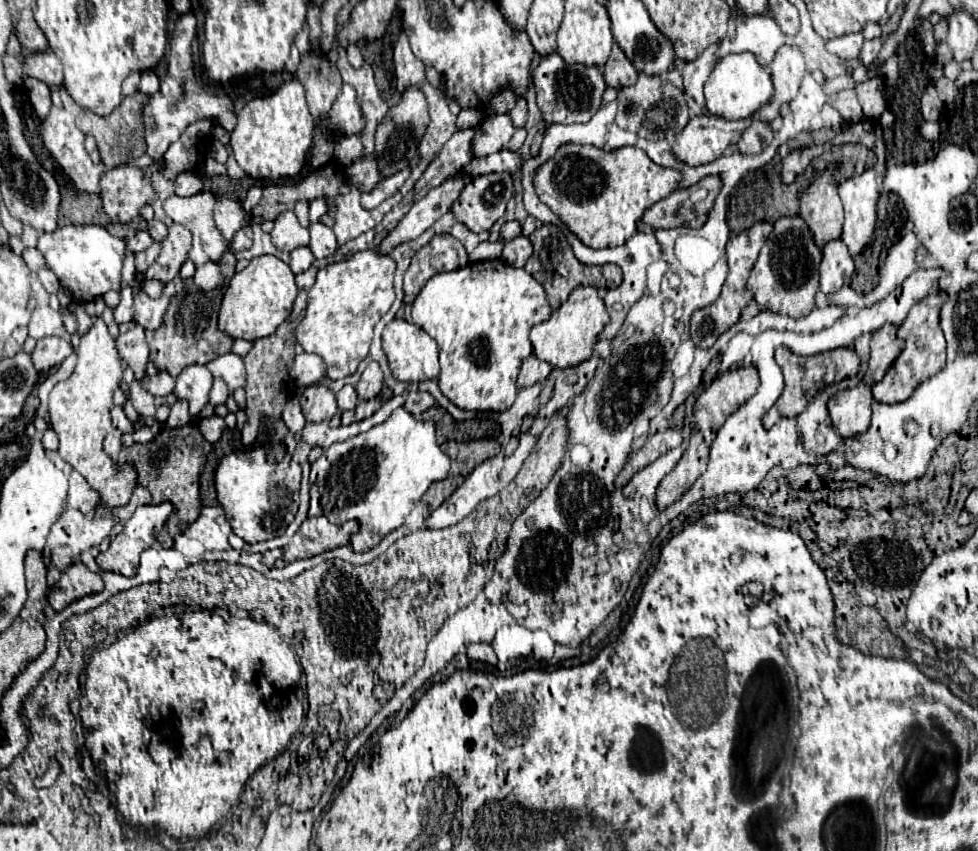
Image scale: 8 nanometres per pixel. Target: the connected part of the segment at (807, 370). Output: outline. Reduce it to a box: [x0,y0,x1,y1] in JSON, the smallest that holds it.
[763,346,859,428]

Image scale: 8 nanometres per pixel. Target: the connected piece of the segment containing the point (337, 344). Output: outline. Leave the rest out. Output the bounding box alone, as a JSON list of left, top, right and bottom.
[297,250,395,380]

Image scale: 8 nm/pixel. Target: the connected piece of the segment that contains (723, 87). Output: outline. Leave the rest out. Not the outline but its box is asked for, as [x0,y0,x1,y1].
[705,52,775,120]

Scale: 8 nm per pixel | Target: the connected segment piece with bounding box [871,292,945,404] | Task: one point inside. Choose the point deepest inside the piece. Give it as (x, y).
(923, 356)

